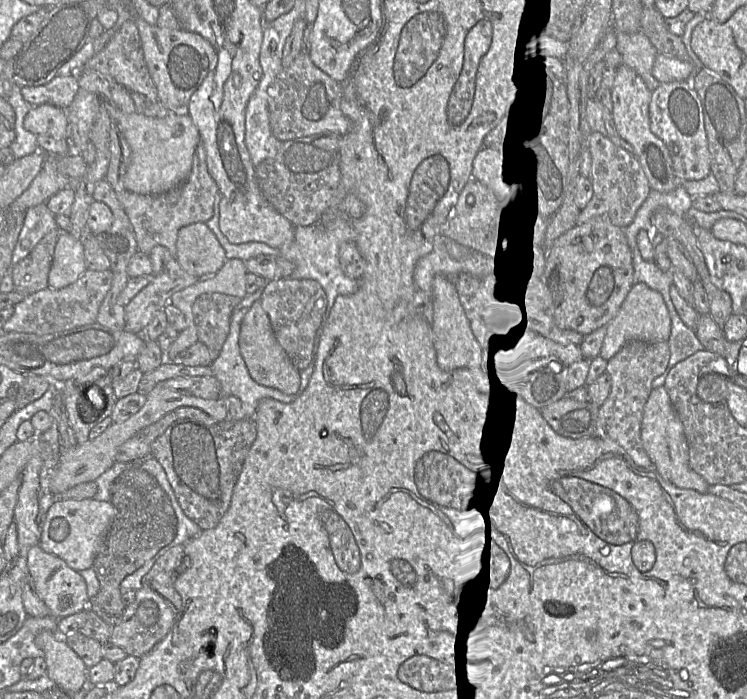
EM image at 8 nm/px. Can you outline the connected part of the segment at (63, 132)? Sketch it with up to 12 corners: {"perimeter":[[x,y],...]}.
{"perimeter":[[34,106],[24,128],[34,135],[69,140],[66,110]]}

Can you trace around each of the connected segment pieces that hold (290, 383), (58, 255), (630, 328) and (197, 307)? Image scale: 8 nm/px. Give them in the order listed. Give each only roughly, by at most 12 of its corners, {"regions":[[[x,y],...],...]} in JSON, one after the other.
{"regions":[[[256,300],[239,348],[251,378],[296,394],[300,371]],[[61,231],[48,288],[61,289],[86,271],[81,240]],[[635,283],[607,324],[599,355],[627,342],[667,341],[671,318],[662,295]],[[205,293],[192,304],[198,342],[213,361],[241,300]]]}

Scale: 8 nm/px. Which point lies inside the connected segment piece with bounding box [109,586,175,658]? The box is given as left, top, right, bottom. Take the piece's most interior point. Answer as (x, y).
(146, 621)

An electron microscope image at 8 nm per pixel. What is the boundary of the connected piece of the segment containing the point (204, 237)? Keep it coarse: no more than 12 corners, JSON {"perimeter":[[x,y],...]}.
{"perimeter":[[203,222],[178,231],[176,259],[199,279],[216,274],[224,248]]}

